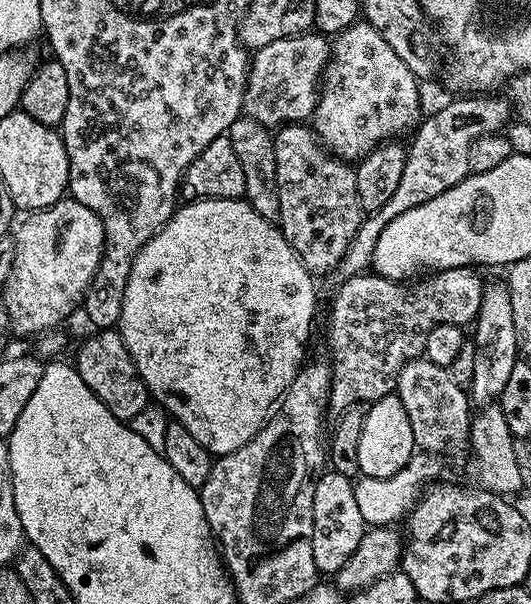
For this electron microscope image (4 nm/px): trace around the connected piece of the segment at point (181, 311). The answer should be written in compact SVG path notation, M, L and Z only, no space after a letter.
M242 197L233 199L200 198L188 202L191 202L188 206L180 205L175 213L171 215L171 219L143 245L141 252L137 252L137 260L133 260L133 272L129 272L129 284L125 284L125 304L121 304L121 316L119 317L117 329L120 336L125 340L125 348L129 348L129 356L133 356L133 364L137 368L137 372L145 380L148 395L150 395L158 405L162 406L174 421L183 425L193 436L193 440L197 440L197 444L201 444L212 456L218 456L221 454L228 454L229 452L237 452L237 448L249 444L251 437L265 425L268 415L274 411L277 403L282 399L283 394L289 388L289 384L293 384L293 380L304 365L305 357L303 358L303 353L307 350L307 337L311 334L311 321L315 318L316 279L307 271L305 264L301 264L297 252L293 252L293 248L285 240L282 229L280 229L278 225L267 222L265 216L261 216L256 212Z

